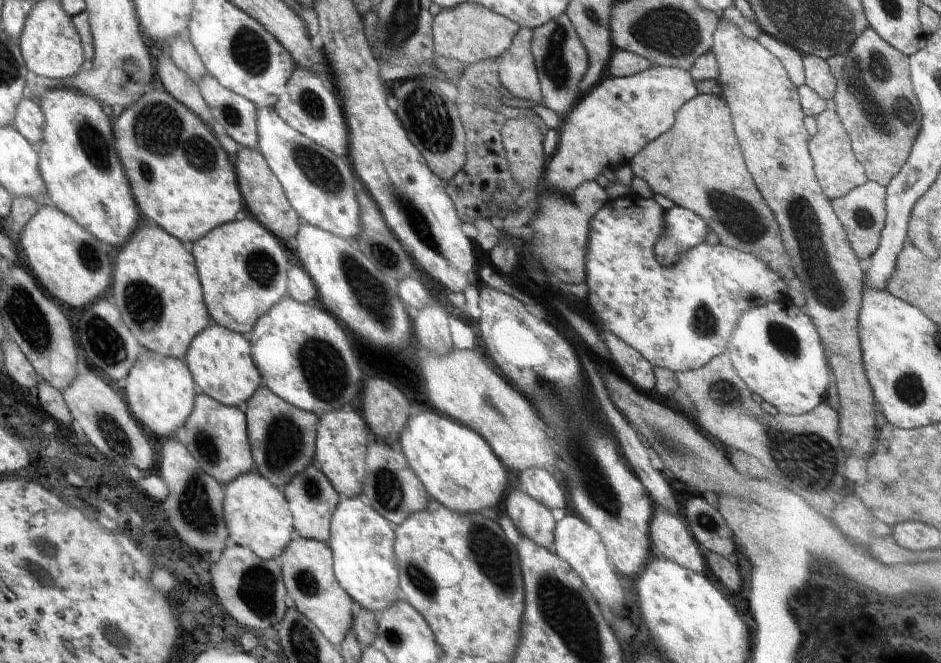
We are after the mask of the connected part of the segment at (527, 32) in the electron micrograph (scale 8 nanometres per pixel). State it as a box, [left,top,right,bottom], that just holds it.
[497,27,541,102]

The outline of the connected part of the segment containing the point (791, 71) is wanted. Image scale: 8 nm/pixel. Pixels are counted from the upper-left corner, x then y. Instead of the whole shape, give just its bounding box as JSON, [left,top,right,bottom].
[755,31,805,88]

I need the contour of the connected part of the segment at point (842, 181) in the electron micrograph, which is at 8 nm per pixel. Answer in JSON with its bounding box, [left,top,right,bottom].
[808,107,869,202]

